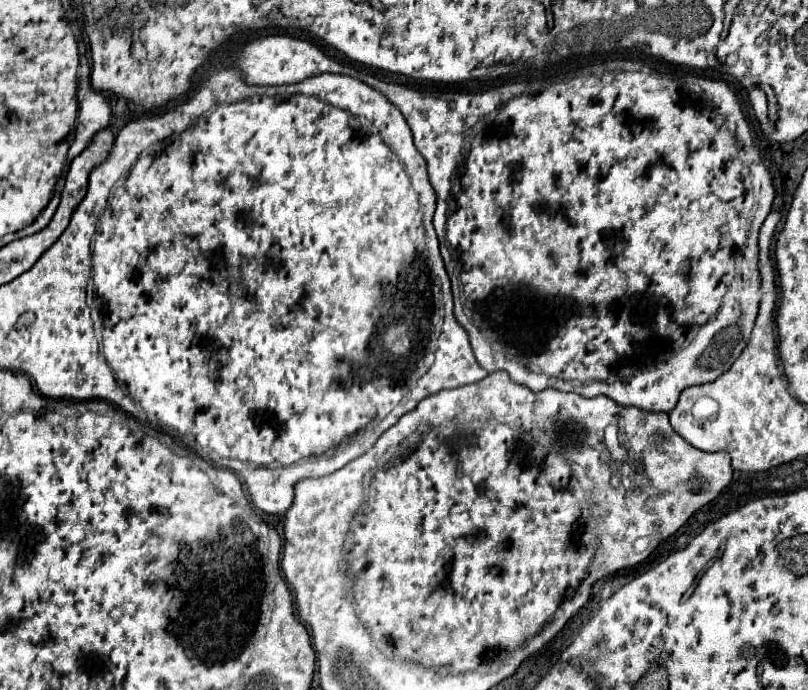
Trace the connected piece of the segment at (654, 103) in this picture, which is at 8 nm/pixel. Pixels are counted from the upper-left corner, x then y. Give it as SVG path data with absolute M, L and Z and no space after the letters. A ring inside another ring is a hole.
M608 60L608 61L604 61L604 62L598 62L598 63L593 63L593 64L590 64L590 65L588 65L588 66L586 66L586 67L583 67L583 68L579 68L579 69L576 69L576 70L572 70L572 71L559 71L559 72L557 72L557 73L556 73L556 74L555 74L555 75L554 75L554 76L552 76L552 77L549 77L549 78L547 78L547 79L533 79L533 80L532 80L532 79L531 79L531 80L520 80L520 81L510 81L510 82L508 82L508 83L505 83L505 84L503 84L503 85L501 85L501 87L495 87L495 88L491 88L491 89L489 89L489 90L487 90L487 91L484 91L484 92L481 92L481 93L477 93L477 97L475 97L475 95L469 95L469 93L445 93L445 99L443 99L443 97L436 97L436 96L435 96L435 95L434 95L434 96L433 96L433 95L432 95L432 94L428 94L428 93L423 93L423 92L421 92L421 91L420 91L420 90L417 90L417 89L414 89L414 88L413 88L413 89L412 89L412 88L410 88L410 87L403 87L403 85L393 85L393 83L385 83L385 81L379 81L379 79L375 79L375 77L373 77L373 76L371 76L371 75L365 75L365 73L361 73L361 71L357 71L357 77L359 77L359 79L361 79L361 81L363 81L363 83L367 83L367 85L369 85L369 87L373 87L373 89L377 89L377 91L379 91L379 93L383 93L383 95L385 95L385 97L387 97L387 99L389 99L389 101L391 101L391 103L393 103L393 105L395 105L395 107L397 107L397 109L399 109L399 111L401 111L401 113L403 113L403 117L405 117L405 119L407 119L407 123L409 123L409 127L411 127L411 129L413 129L413 137L415 137L415 147L417 147L417 149L419 149L419 153L421 153L421 155L423 155L423 157L425 157L425 161L427 161L427 169L429 169L429 177L431 177L431 185L433 185L433 189L435 189L435 191L437 191L437 201L436 201L436 209L435 209L435 217L433 217L433 223L435 223L435 231L436 231L436 233L437 233L437 237L438 237L438 239L439 239L439 245L441 245L441 257L443 257L443 261L445 261L445 269L447 269L447 273L449 273L449 279L451 279L451 285L453 285L453 299L455 299L455 317L457 317L457 321L459 321L459 323L461 323L461 325L463 325L463 329L465 329L465 331L467 331L467 333L469 333L469 341L471 341L471 347L473 347L473 353L475 353L475 357L477 357L477 361L479 361L479 365L481 365L481 367L483 367L483 369L485 369L485 371L499 371L499 369L503 369L503 371L507 371L507 373L509 373L509 377L511 377L511 379L513 379L513 381L515 381L515 383L519 383L519 385L525 385L525 387L529 387L529 389L531 389L531 391L543 391L543 389L547 389L547 387L553 387L553 389L559 389L559 391L567 391L567 393L569 393L569 391L575 391L575 393L579 393L579 395L583 395L583 397L597 397L597 395L607 395L607 397L609 397L609 399L613 399L613 401L615 401L615 403L619 403L619 405L625 405L625 407L639 407L639 409L645 409L645 411L671 411L671 409L673 409L673 407L675 407L675 405L677 405L677 399L679 399L679 395L681 395L681 391L683 391L683 389L687 389L687 387L693 387L693 385L703 385L703 383L709 383L709 381L715 381L715 379L717 379L717 377L719 377L719 375L723 375L723 373L725 373L725 371L727 371L727 369L729 369L729 367L731 367L731 365L733 365L733 361L735 361L735 359L737 359L737 357L739 357L739 353L741 353L741 351L743 351L743 347L745 347L745 345L747 345L747 341L749 341L749 335L751 335L751 329L753 329L753 323L755 323L755 317L757 317L757 309L759 309L759 283L761 283L761 279L759 279L759 271L757 271L757 255L759 255L759 247L757 247L757 235L759 235L759 227L761 227L761 223L763 223L763 221L765 221L765 217L767 217L767 215L769 215L769 211L771 211L771 203L773 203L773 197L775 197L775 191L773 191L773 183L771 183L771 175L769 175L769 171L767 171L767 169L765 169L765 165L763 165L763 163L761 163L761 161L762 161L762 158L761 158L761 155L760 155L760 157L759 157L759 153L760 153L760 151L759 151L759 150L758 150L758 148L757 148L757 147L756 147L756 146L755 146L755 144L754 144L754 138L753 138L753 134L752 134L752 131L751 131L751 127L750 127L750 125L749 125L749 124L748 124L748 123L745 123L745 119L743 119L743 113L741 113L741 107L739 107L739 101L738 101L738 99L737 99L737 97L736 97L736 95L735 95L735 93L734 93L734 92L733 92L733 90L731 90L731 88L730 88L730 87L729 87L729 85L728 85L728 84L727 84L727 83L723 83L723 81L718 81L718 80L713 80L713 79L708 79L708 78L705 78L705 77L701 77L701 76L695 76L695 75L691 75L691 74L688 74L688 76L687 76L687 79L683 79L683 77L681 77L681 79L673 79L673 77L667 77L667 75L663 75L663 77L662 77L662 75L663 75L663 74L662 74L662 73L659 73L659 74L658 74L658 73L657 73L657 72L655 72L655 71L653 71L653 70L652 70L652 69L650 69L650 68L648 68L648 67L647 67L647 66L646 66L646 65L644 65L644 64L642 64L642 62L639 62L639 61L634 61L634 60ZM495 109L497 109L497 117L495 117L495 119L493 119L493 121L491 121L491 123L487 123L487 125L485 125L485 127L483 127L483 129L481 129L481 131L475 131L475 133L473 133L473 141L471 141L471 143L469 143L469 145L467 145L467 147L469 147L469 151L467 151L467 153L465 153L465 155L463 155L463 159L461 159L461 167L459 167L459 169L457 169L457 166L458 166L458 162L459 162L459 160L460 160L460 158L461 158L461 156L462 156L462 149L463 149L463 147L465 147L465 141L467 141L467 139L469 139L469 137L471 137L471 127L473 127L473 125L475 125L475 123L477 123L477 121L479 121L479 119L481 119L481 117L485 117L485 115L489 115L489 113L493 113L493 111L495 111ZM497 301L500 301L500 302L498 302L498 303L503 303L503 314L502 314L502 313L501 313L501 320L503 320L503 325L501 325L501 331L503 331L503 333L501 333L501 335L503 335L503 337L501 337L501 336L500 336L500 334L499 334L499 332L498 332L498 331L499 331L499 329L497 329L497 328L496 328L496 339L495 339L495 327L497 327L497 325L491 325L491 323L497 323L497 307L499 307L499 306L497 306L497 305L498 305L498 303L497 303ZM465 307L467 307L467 311L469 311L469 313L471 313L471 319L473 319L473 322L472 322L472 321L471 321L471 319L469 319L469 318L468 318L468 317L467 317L467 315L466 315L466 314L465 314Z

